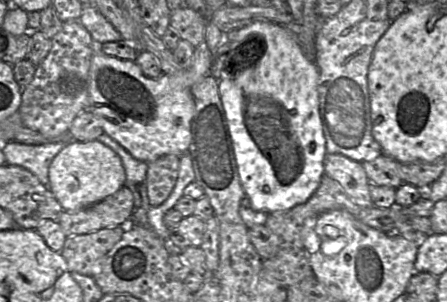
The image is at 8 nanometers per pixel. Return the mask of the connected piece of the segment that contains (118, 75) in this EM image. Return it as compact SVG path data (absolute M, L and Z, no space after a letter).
M205 41L195 47L190 65L174 74L158 78L146 76L139 65L104 54L96 47L89 70L88 109L99 120L105 133L134 158L150 163L166 154L178 156L189 152L191 123L195 102L192 86L211 74L212 51Z

